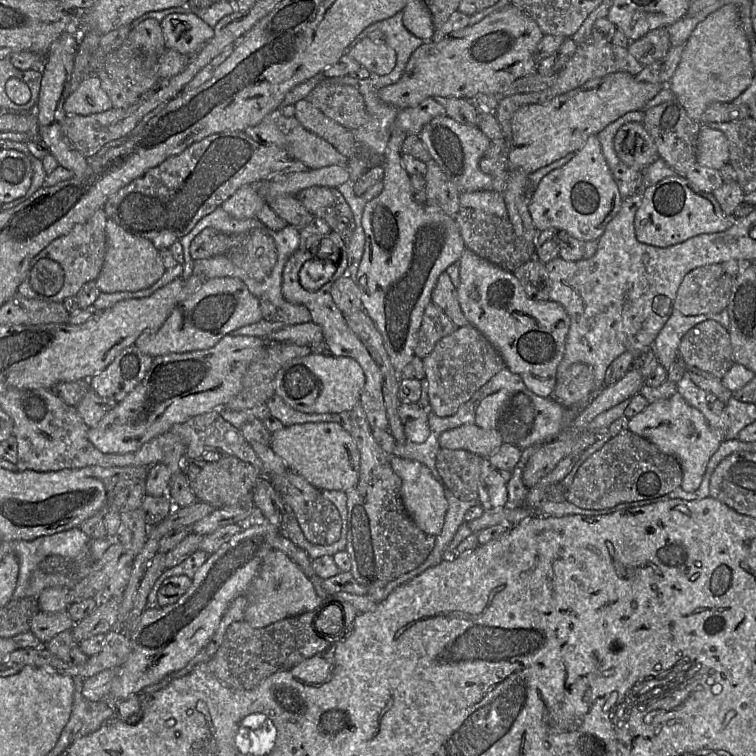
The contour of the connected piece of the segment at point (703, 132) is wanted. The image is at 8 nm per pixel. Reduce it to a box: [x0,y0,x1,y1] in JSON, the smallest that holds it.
[696,126,729,170]

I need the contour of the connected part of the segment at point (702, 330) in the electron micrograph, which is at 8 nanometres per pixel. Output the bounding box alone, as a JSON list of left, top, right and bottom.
[668,320,735,383]

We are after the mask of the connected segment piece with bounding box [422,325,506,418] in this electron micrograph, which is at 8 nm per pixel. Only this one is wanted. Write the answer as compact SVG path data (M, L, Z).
M472 325L460 327L452 334L439 340L433 351L422 361L426 375L425 378L428 383L429 404L432 411L441 418L454 415L460 406L466 403L477 390L506 367L498 351Z

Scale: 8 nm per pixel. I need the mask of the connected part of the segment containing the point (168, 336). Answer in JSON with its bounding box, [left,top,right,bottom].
[134,278,261,357]

